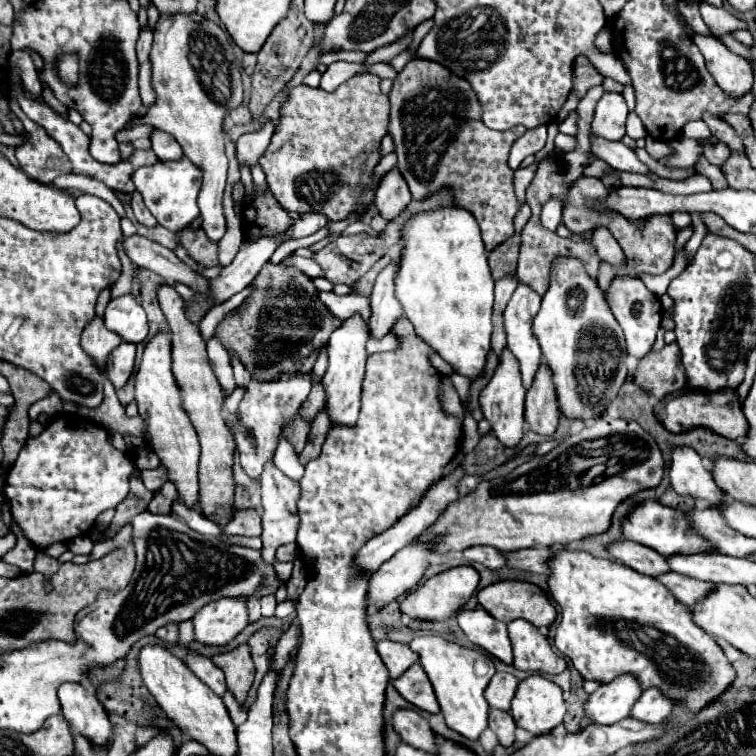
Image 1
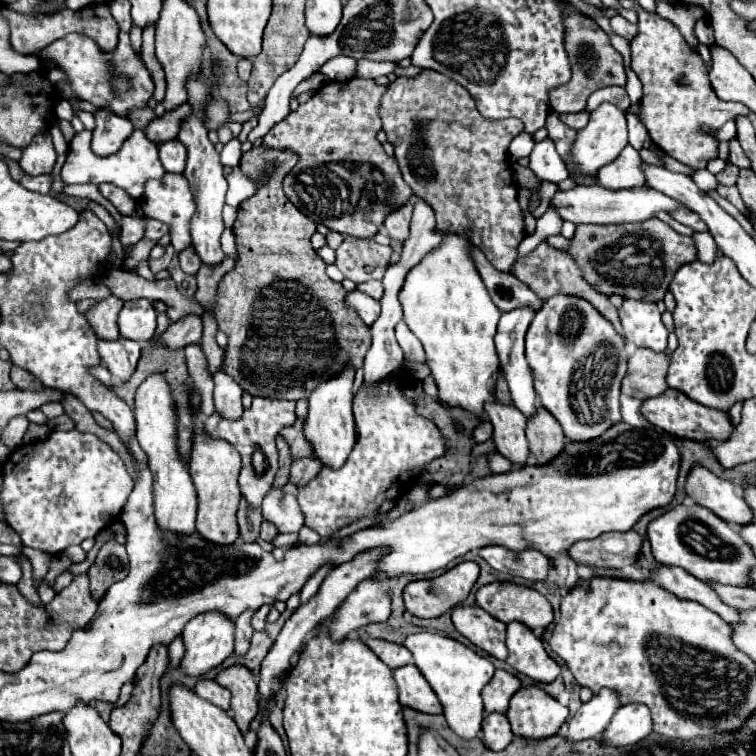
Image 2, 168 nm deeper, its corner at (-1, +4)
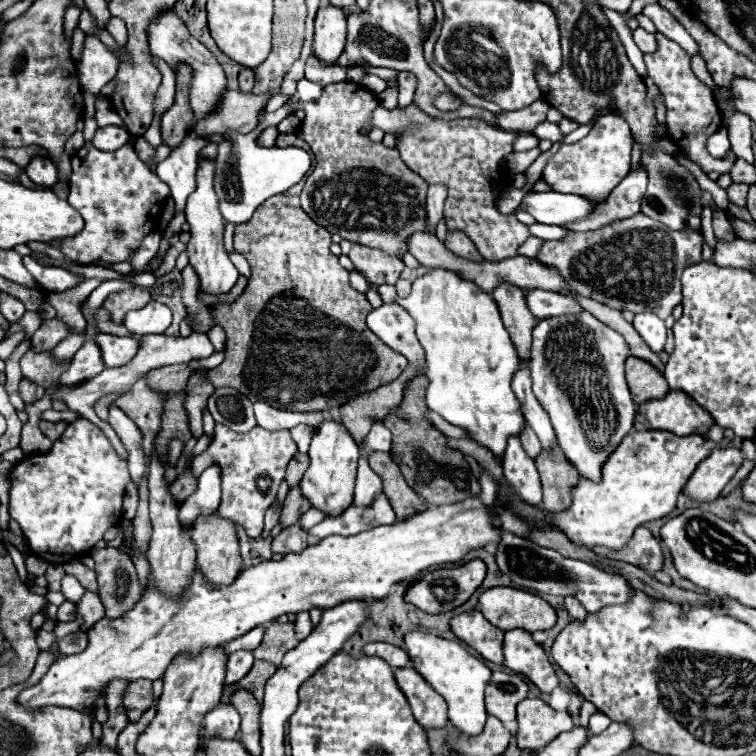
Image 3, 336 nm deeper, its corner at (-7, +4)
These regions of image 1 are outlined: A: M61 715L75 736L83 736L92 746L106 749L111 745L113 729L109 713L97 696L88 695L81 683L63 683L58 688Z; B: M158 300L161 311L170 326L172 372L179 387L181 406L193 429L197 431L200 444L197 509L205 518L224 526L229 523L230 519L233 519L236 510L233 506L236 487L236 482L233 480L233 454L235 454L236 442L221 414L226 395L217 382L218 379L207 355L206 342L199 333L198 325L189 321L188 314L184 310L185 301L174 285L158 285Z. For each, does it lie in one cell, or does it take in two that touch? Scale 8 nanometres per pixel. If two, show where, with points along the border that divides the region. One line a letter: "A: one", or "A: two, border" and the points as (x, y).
A: one
B: one

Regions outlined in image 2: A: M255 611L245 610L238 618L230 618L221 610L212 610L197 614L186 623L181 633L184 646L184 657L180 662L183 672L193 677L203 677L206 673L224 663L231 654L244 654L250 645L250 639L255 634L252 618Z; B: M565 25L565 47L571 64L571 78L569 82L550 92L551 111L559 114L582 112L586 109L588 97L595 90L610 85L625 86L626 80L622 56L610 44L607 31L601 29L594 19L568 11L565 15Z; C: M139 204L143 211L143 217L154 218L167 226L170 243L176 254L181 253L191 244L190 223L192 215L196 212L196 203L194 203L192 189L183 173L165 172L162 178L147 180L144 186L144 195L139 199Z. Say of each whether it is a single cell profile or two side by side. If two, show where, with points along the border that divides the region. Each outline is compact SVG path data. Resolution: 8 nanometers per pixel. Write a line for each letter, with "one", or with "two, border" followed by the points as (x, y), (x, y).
A: two, border (235, 619), (234, 636), (234, 652)
B: one
C: one

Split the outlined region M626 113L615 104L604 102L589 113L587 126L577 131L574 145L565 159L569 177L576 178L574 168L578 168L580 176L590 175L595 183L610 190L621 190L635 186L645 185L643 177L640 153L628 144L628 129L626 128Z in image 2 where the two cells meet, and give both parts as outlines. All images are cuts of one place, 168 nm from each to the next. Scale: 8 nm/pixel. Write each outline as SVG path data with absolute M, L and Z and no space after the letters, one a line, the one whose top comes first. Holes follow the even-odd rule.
M610 102L599 104L596 109L589 113L587 126L577 131L571 154L569 154L568 159L565 159L567 170L569 170L569 177L576 178L577 174L574 174L574 168L578 168L580 176L590 175L594 178L600 167L611 164L628 145L626 122L625 111L620 110L618 106Z
M628 144L611 164L598 169L594 177L595 183L610 190L643 186L645 177L643 177L641 162L643 161L640 153Z

